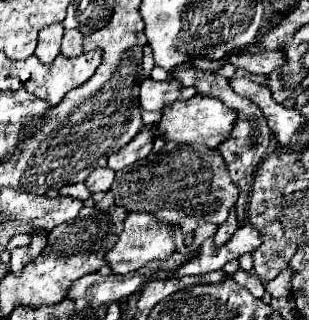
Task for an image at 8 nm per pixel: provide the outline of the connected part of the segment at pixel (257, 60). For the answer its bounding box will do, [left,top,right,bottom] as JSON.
[231,49,285,75]

